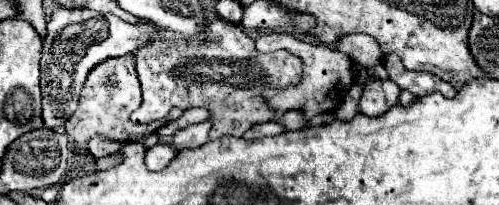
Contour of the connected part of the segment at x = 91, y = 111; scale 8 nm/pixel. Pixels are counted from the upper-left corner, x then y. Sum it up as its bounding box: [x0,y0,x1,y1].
[65,53,141,151]

